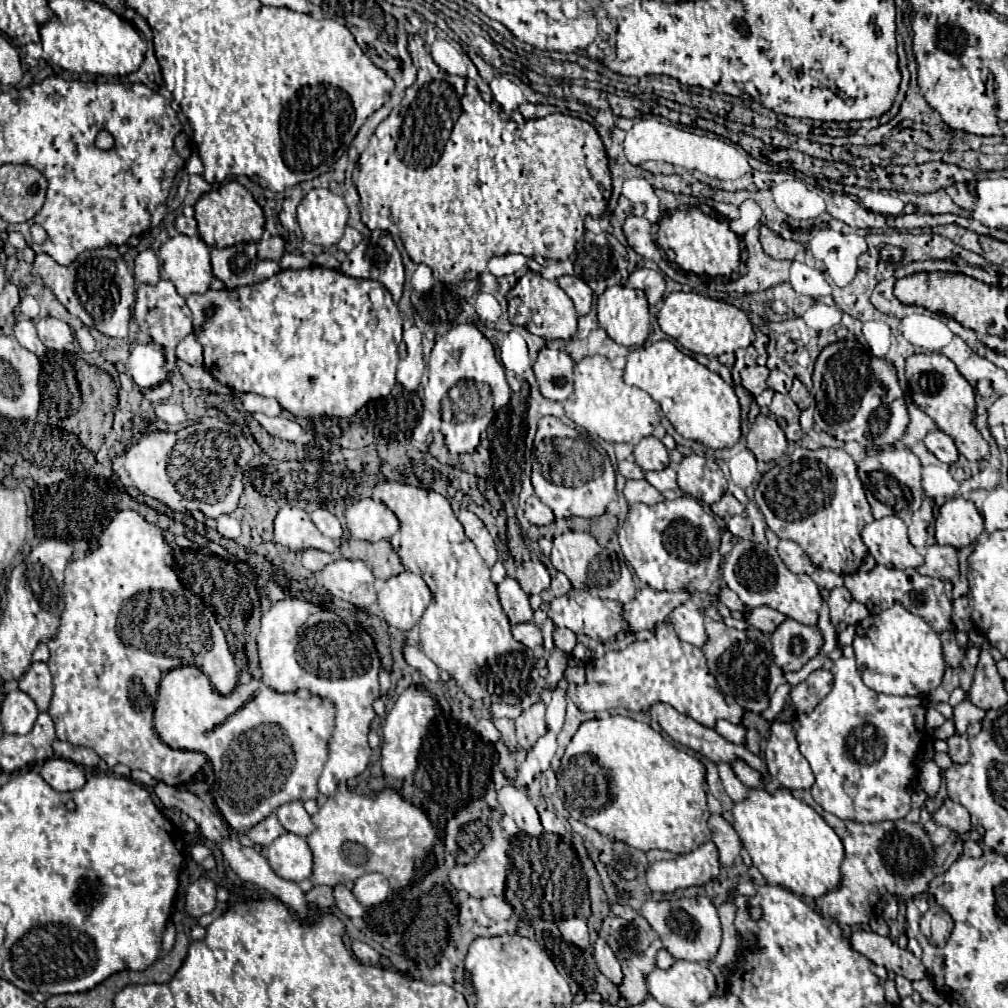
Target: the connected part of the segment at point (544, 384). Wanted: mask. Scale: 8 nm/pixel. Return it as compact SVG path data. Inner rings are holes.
M544 347L534 363L540 393L550 401L566 401L574 391L572 369L574 361L570 355Z

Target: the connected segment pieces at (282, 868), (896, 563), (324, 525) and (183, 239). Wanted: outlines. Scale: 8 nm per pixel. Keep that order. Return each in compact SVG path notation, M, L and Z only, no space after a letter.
M294 833L280 835L268 847L268 863L276 875L288 881L302 881L312 875L312 855L304 837Z
M896 515L866 525L862 529L862 541L878 565L890 569L916 569L924 563L924 557L908 541L906 523Z
M316 509L316 511L310 513L310 519L312 519L312 523L314 523L326 537L330 537L330 539L334 539L334 541L340 541L340 537L342 537L342 527L340 527L340 521L338 521L336 515L332 515L332 513L326 511L326 509Z
M178 235L168 239L160 251L160 277L172 279L180 295L206 293L212 283L208 245L198 237Z

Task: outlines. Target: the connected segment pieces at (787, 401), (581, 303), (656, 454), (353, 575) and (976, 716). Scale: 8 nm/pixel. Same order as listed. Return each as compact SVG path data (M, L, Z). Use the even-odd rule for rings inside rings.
M774 393L774 399L770 403L770 411L778 417L784 417L786 421L794 421L801 413L801 410L797 405L794 405L794 401L782 393Z
M562 275L558 279L558 285L566 291L566 295L574 301L574 307L578 315L586 315L592 307L592 289L578 277L572 275Z
M644 437L636 447L634 447L634 457L636 463L644 469L644 471L662 471L670 459L668 459L668 449L664 447L664 443L656 437Z
M338 559L318 571L322 585L338 599L344 599L358 609L368 609L376 603L374 575L362 561Z
M964 699L960 705L954 707L954 723L956 723L956 733L958 735L964 735L966 733L966 727L970 723L976 723L976 721L982 721L984 719L984 709L976 707L974 703L970 703L968 699Z

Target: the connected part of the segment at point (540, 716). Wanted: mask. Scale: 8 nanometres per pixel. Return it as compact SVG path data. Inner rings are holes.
M534 703L528 711L524 711L516 719L516 739L522 749L530 749L536 743L536 739L546 733L544 713L546 713L544 703Z

